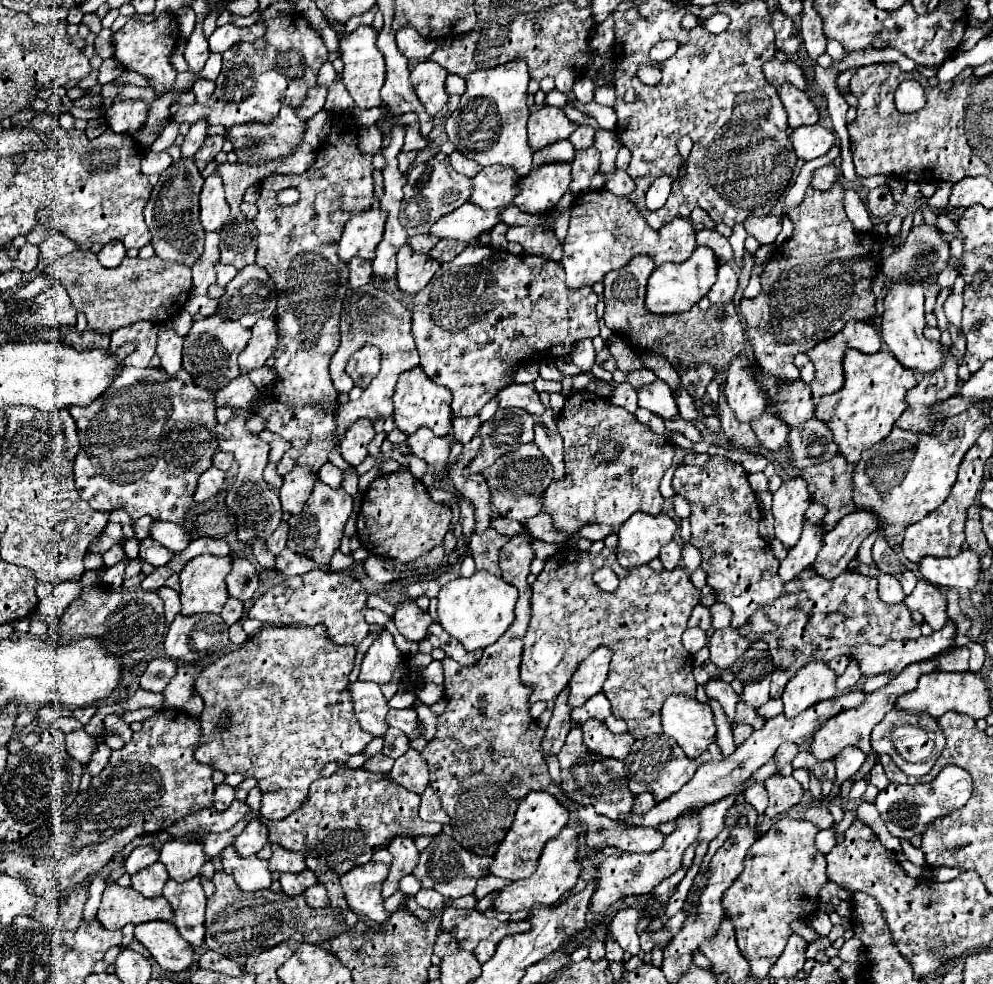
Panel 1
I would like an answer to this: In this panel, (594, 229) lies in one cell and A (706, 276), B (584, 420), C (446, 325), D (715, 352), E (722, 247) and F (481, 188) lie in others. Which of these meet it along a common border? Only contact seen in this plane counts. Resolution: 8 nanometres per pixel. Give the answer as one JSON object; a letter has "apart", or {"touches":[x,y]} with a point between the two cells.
{"A":{"touches":[677,263]},"B":"apart","C":{"touches":[566,283]},"D":{"touches":[628,262]},"E":{"touches":[694,238]},"F":"apart"}

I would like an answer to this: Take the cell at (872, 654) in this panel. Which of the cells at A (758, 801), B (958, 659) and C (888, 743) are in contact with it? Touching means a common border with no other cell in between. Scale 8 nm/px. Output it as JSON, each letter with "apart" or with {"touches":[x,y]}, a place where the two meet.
{"A":"apart","B":{"touches":[940,652]},"C":"apart"}

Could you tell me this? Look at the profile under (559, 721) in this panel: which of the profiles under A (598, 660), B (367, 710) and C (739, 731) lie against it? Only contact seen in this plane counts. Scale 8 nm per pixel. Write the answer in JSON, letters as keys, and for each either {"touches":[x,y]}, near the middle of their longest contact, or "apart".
{"A":{"touches":[567,699]},"B":"apart","C":"apart"}

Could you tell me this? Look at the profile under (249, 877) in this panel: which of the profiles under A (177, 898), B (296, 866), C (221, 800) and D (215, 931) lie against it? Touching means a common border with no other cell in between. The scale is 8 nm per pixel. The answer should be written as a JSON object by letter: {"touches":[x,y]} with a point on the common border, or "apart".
{"A":"apart","B":{"touches":[268,866]},"C":"apart","D":{"touches":[239,887]}}

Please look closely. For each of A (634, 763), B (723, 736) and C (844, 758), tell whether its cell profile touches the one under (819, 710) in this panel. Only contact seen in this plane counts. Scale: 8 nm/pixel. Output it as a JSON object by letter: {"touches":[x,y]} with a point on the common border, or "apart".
{"A":{"touches":[689,779]},"B":{"touches":[731,753]},"C":"apart"}

